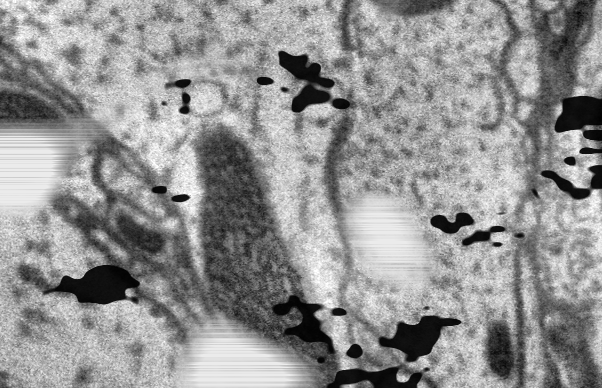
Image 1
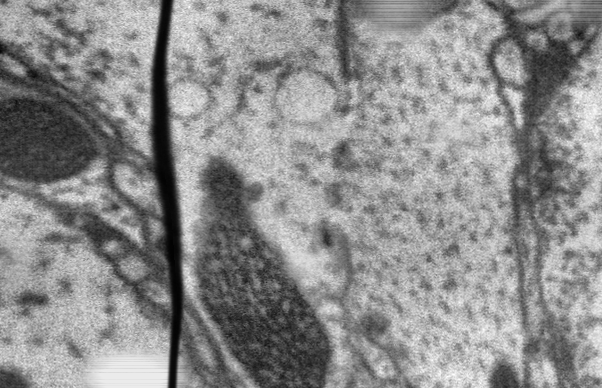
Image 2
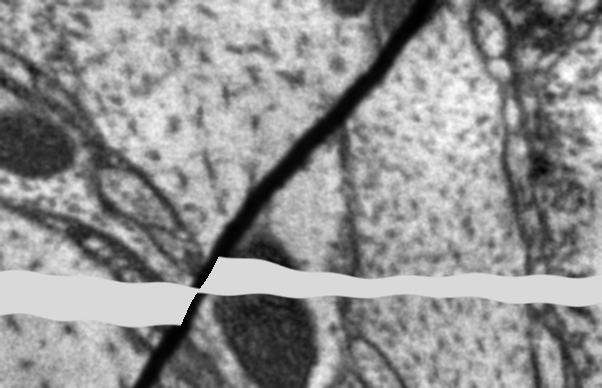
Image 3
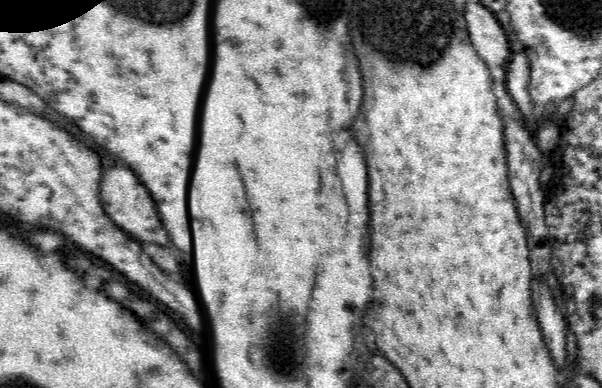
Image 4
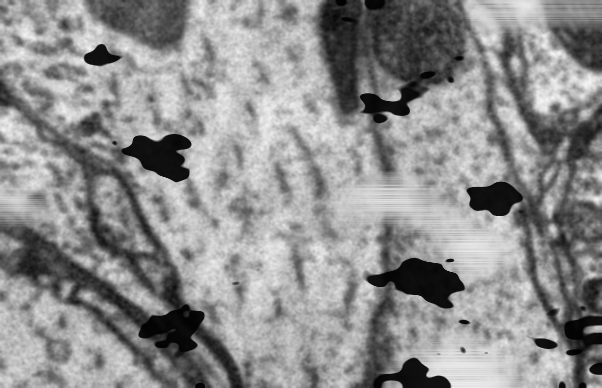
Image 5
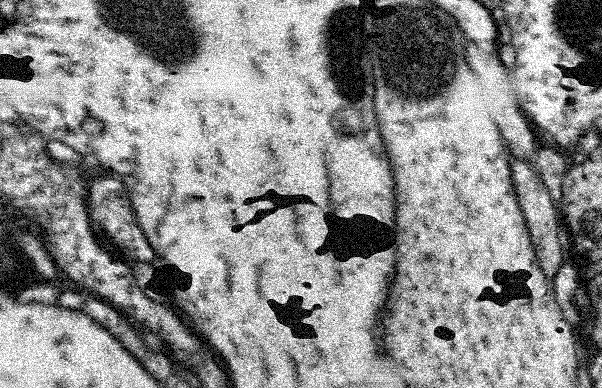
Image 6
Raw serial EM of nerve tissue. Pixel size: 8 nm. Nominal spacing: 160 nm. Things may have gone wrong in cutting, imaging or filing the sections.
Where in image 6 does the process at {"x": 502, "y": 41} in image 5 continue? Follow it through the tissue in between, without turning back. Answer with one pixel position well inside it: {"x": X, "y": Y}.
{"x": 475, "y": 18}

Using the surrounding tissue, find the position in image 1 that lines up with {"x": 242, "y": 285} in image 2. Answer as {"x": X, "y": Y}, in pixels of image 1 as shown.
{"x": 256, "y": 286}

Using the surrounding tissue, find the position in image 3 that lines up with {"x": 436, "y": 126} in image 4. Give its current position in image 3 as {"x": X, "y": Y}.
{"x": 427, "y": 106}

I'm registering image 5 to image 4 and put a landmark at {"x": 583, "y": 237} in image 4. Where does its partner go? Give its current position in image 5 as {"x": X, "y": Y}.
{"x": 587, "y": 237}

